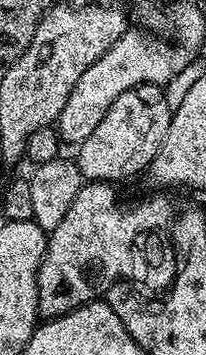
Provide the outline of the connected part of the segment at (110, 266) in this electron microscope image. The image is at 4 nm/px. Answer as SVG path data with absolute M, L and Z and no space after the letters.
M87 181L76 192L76 200L68 208L68 213L56 228L49 231L46 239L46 252L38 273L38 312L43 319L59 318L89 302L101 299L122 278L131 273L134 262L134 246L138 242L140 232L149 232L152 228L160 228L160 224L168 224L175 217L176 209L165 198L165 193L154 192L151 198L142 198L129 206L118 199L118 194L109 182Z

